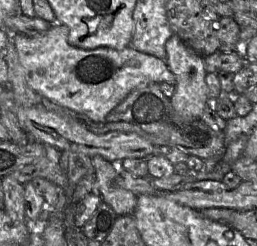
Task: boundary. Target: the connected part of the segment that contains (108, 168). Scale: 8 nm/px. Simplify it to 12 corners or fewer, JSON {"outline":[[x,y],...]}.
{"outline":[[92,157],[96,190],[117,216],[132,215],[137,195],[120,188],[111,162]]}

